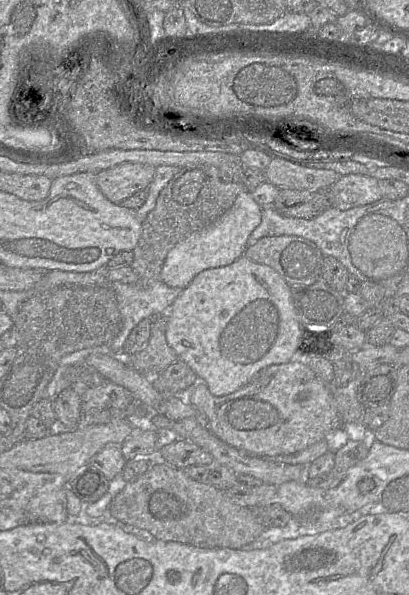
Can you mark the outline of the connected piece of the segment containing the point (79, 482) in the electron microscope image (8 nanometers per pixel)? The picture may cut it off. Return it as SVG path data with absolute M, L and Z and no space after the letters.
M86 465L66 481L67 488L83 503L94 503L107 493L110 481L97 468Z

